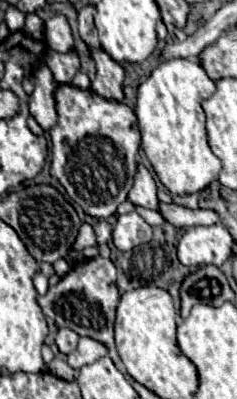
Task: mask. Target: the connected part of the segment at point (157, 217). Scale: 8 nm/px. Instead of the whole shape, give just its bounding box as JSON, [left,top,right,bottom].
[135,206,165,226]

